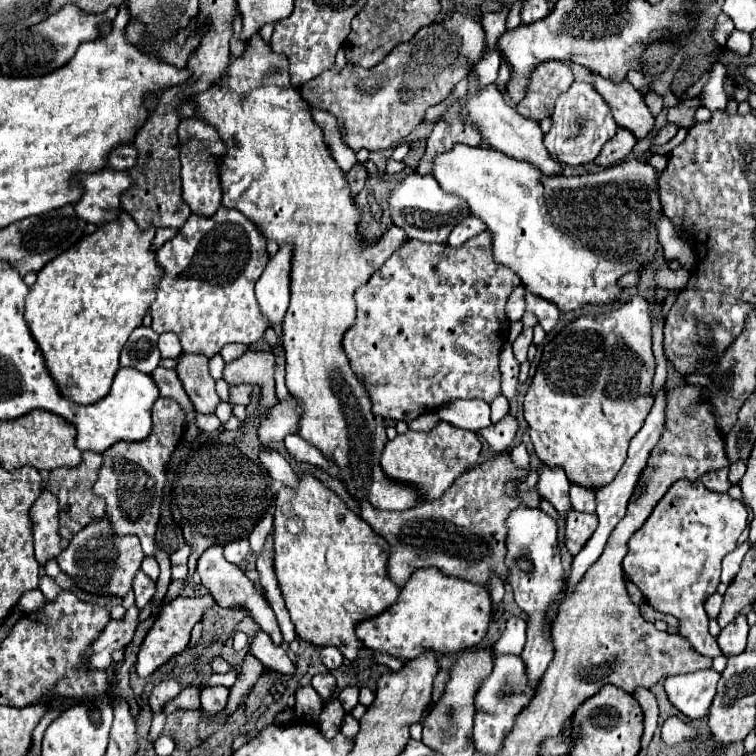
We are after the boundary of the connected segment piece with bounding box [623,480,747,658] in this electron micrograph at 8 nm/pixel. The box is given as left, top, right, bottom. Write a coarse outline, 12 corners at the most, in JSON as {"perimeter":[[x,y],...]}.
{"perimeter":[[679,480],[631,536],[623,570],[681,622],[723,652],[703,604],[747,508]]}

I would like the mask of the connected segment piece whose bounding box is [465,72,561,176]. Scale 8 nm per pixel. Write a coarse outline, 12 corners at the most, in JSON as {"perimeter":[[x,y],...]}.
{"perimeter":[[469,74],[467,120],[495,150],[547,176],[561,166],[539,122],[523,118],[493,84]]}

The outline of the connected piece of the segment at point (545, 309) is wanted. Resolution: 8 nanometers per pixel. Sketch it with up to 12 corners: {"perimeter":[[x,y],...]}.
{"perimeter":[[527,292],[527,310],[545,332],[559,322],[557,306]]}

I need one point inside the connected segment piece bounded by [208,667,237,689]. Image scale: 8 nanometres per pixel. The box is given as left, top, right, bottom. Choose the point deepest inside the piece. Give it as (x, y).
(228, 679)

